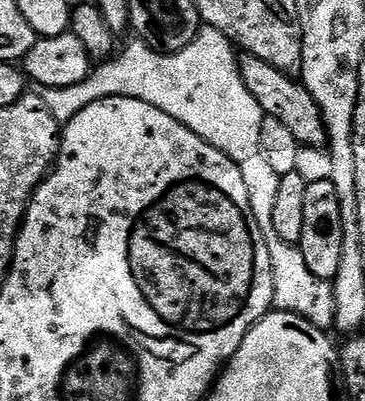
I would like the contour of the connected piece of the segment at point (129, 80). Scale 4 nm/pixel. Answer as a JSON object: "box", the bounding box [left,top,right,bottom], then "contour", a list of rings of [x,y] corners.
{"box":[37,27,335,331],"contour":[[[210,27],[200,28],[199,36],[193,39],[193,43],[189,43],[189,47],[185,47],[176,53],[159,53],[156,49],[150,49],[145,42],[138,39],[131,39],[131,42],[118,55],[112,56],[110,59],[96,64],[91,70],[91,74],[85,79],[81,79],[81,83],[73,83],[73,87],[45,87],[38,86],[37,92],[39,98],[45,103],[45,107],[49,107],[49,111],[53,115],[53,119],[57,119],[60,123],[66,123],[73,119],[73,115],[81,115],[81,111],[85,111],[85,107],[89,107],[89,103],[97,103],[101,99],[109,99],[110,97],[128,97],[129,99],[141,99],[141,103],[149,103],[149,107],[157,107],[157,111],[165,111],[165,115],[169,115],[173,119],[177,119],[177,123],[181,123],[185,127],[189,127],[189,131],[193,131],[193,135],[197,135],[205,143],[209,143],[213,147],[217,147],[217,151],[221,151],[233,163],[237,163],[237,167],[241,171],[241,175],[245,179],[245,187],[249,191],[249,207],[253,207],[253,219],[257,219],[257,227],[261,227],[261,235],[265,235],[265,247],[269,247],[269,263],[273,267],[273,306],[278,312],[292,313],[301,319],[305,319],[309,323],[313,323],[313,327],[324,331],[335,329],[335,300],[333,299],[333,284],[330,281],[322,281],[317,279],[317,275],[313,275],[313,271],[309,271],[309,266],[305,263],[305,255],[301,255],[298,245],[290,245],[285,243],[285,239],[277,236],[277,230],[273,228],[273,211],[275,210],[277,183],[279,176],[277,171],[273,171],[273,167],[269,167],[269,162],[265,160],[265,155],[261,155],[261,123],[265,116],[261,103],[257,103],[257,99],[253,99],[253,95],[249,91],[249,87],[245,87],[245,79],[241,79],[239,71],[239,61],[237,58],[236,46],[232,45],[230,39],[221,31]]]}

